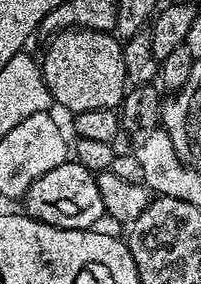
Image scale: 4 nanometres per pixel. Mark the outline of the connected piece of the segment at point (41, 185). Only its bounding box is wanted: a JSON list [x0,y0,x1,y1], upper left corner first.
[22,159,105,230]

